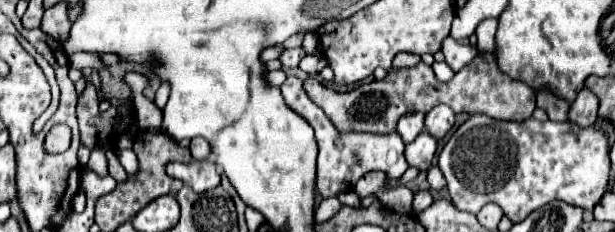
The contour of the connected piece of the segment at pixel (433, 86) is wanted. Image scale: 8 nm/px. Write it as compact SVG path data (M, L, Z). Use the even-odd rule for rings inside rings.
M492 52L486 54L478 54L468 66L464 66L462 70L458 70L454 74L454 78L450 82L438 82L432 68L424 62L412 66L412 68L390 68L386 78L382 80L372 80L368 84L362 84L360 88L352 90L352 92L334 92L332 88L326 88L324 84L320 84L316 78L306 78L304 80L304 90L310 96L310 100L314 104L318 104L326 116L330 118L330 122L334 126L338 126L338 132L370 132L370 134L390 134L396 130L398 118L410 112L430 112L434 106L438 104L446 104L450 106L456 114L466 112L466 114L488 114L490 118L496 120L512 120L512 122L522 122L526 118L532 116L534 108L536 108L536 92L520 80L510 80L510 76L506 76L496 62L496 56Z

